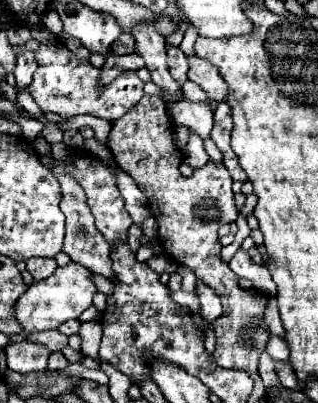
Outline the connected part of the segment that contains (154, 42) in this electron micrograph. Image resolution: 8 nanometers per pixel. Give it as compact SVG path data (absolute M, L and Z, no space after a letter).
M147 26L147 30L135 30L133 34L137 46L137 54L145 60L153 84L161 86L163 96L173 96L173 102L183 100L183 90L179 86L179 82L171 76L169 66L167 66L167 56L165 56L165 38L159 38L159 34L155 34L155 30L151 30L151 26Z

